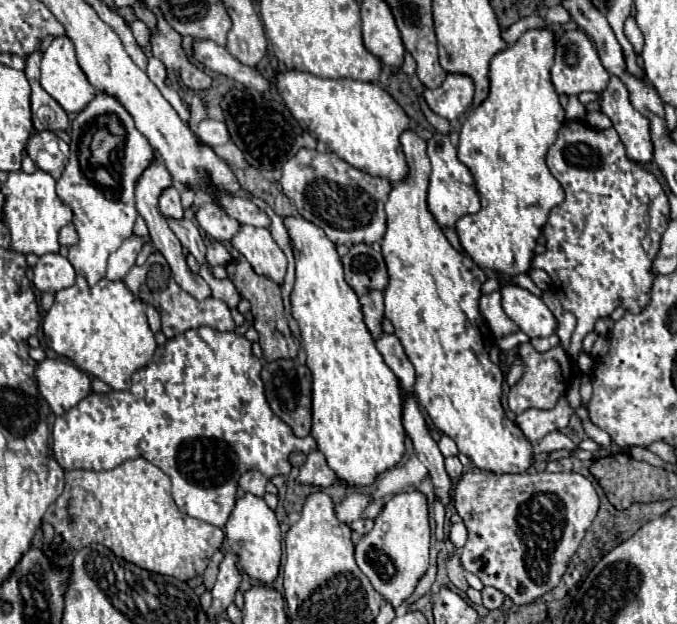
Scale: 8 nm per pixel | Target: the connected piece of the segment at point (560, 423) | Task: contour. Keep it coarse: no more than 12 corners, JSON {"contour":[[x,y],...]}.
{"contour":[[565,393],[551,409],[527,409],[517,425],[535,443],[569,425]]}

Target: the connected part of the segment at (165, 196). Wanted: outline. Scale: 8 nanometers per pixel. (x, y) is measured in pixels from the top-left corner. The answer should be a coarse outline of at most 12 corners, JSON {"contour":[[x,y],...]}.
{"contour":[[167,187],[159,197],[165,217],[183,217],[179,191]]}

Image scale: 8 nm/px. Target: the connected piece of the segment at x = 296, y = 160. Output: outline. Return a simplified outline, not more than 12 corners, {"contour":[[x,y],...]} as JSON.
{"contour":[[301,149],[281,189],[335,245],[385,233],[391,183]]}

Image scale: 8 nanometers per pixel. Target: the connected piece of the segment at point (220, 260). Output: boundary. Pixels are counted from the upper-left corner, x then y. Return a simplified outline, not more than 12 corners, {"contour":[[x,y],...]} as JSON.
{"contour":[[211,241],[207,247],[207,261],[227,265],[231,261],[229,251]]}

